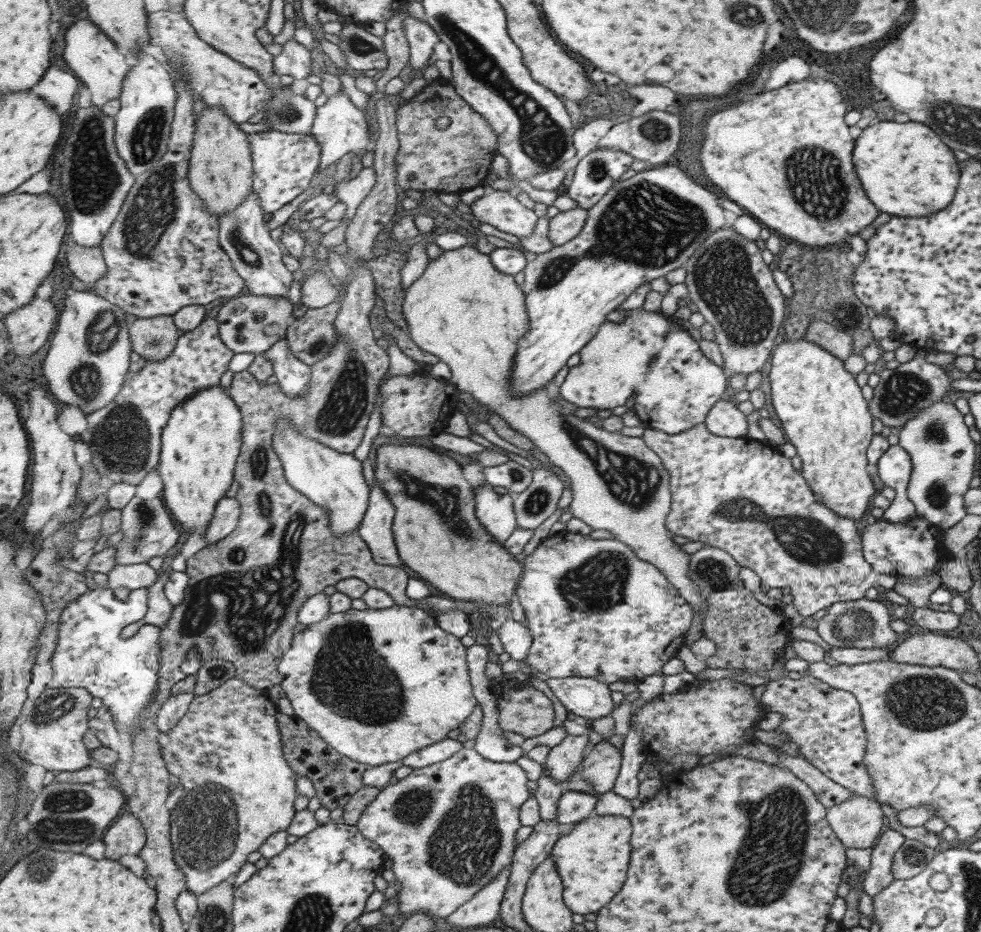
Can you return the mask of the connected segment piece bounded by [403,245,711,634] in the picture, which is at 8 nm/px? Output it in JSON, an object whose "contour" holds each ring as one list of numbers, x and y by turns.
{"contour":[[464,245,458,249,442,250,436,259,429,260,420,279,407,288,406,294,404,315,409,333,417,346,439,356,451,368,450,381,459,390,471,394,482,406,502,416,515,430,527,435,547,455,549,461,563,470,571,483,573,500,569,511,573,517,583,521,592,530,607,530,613,534,611,539,625,542,639,558,657,565,680,590,683,598,695,607,703,634,711,612,710,601,690,577,691,554,681,552,681,545,673,542,673,533,666,525,674,502,674,492,671,491,671,472,657,451,643,437,625,436,619,431,609,432,579,418,575,414,579,406,565,400,561,387,555,388,552,382,526,396,514,394,512,382,518,348,522,338,530,333,526,291,515,282,515,276,497,270,490,254]]}

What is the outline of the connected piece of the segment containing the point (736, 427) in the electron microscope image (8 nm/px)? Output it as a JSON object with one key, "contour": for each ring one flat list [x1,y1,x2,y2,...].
{"contour":[[720,398,715,403,704,422,716,435,729,438,741,438,747,434,747,419,728,398]]}

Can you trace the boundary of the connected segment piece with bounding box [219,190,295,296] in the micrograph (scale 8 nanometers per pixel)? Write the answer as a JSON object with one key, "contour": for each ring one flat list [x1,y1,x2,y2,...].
{"contour":[[252,190,247,200,233,212,219,217,220,242,234,262,235,270,247,282,244,294,255,296,287,296,295,276,284,263,286,253,280,240,273,240,267,229,268,214,263,210,258,194]]}

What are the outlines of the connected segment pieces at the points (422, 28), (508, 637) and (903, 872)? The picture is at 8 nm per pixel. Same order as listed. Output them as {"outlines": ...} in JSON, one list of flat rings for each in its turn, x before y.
{"outlines":[[[409,13,405,18,405,33,410,43,411,68,417,76,433,62,433,50,442,42,437,32,427,22,415,20]],[[514,619,506,621,497,630,497,634,504,650,514,660,525,660,528,658,534,636,526,623,521,623]],[[905,839,894,852,890,871,894,879,906,879,919,874,935,856,933,849,916,839]]]}

